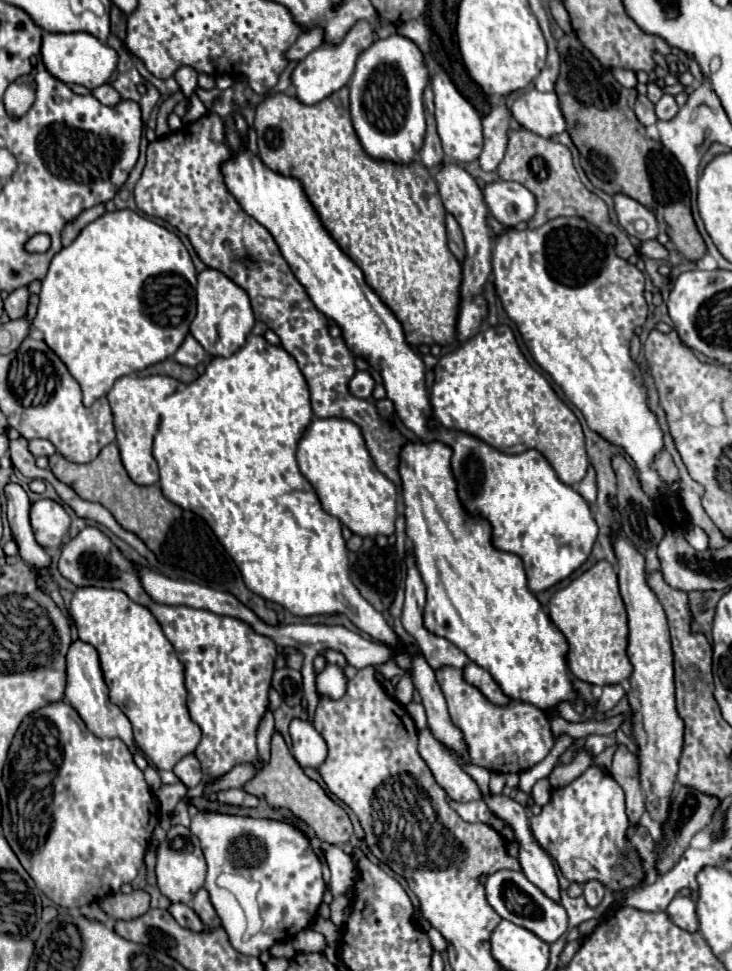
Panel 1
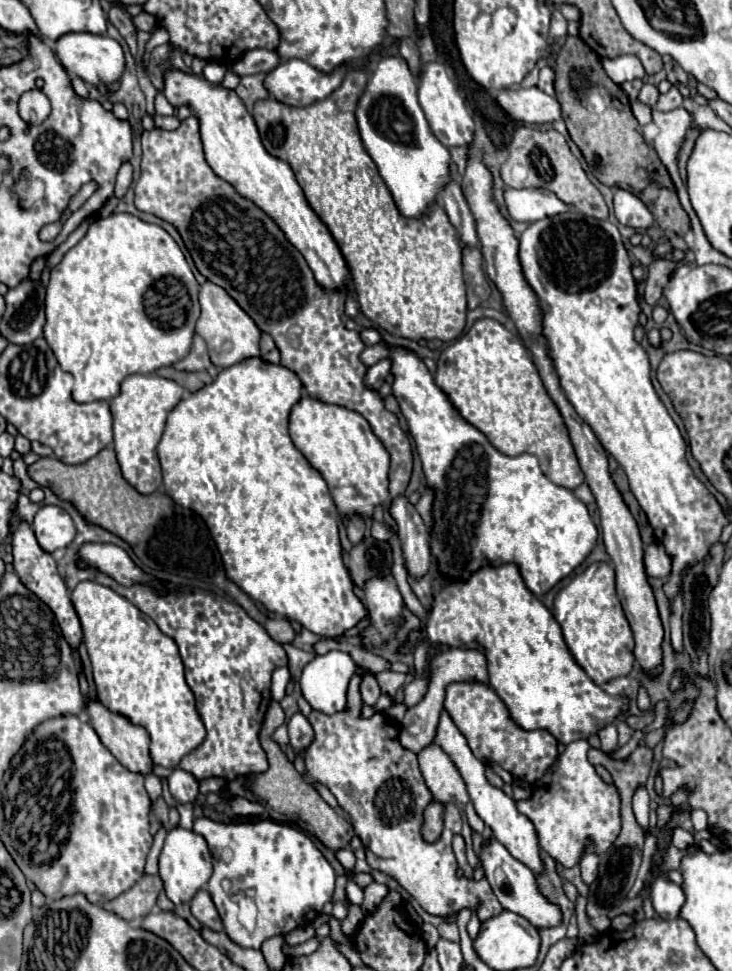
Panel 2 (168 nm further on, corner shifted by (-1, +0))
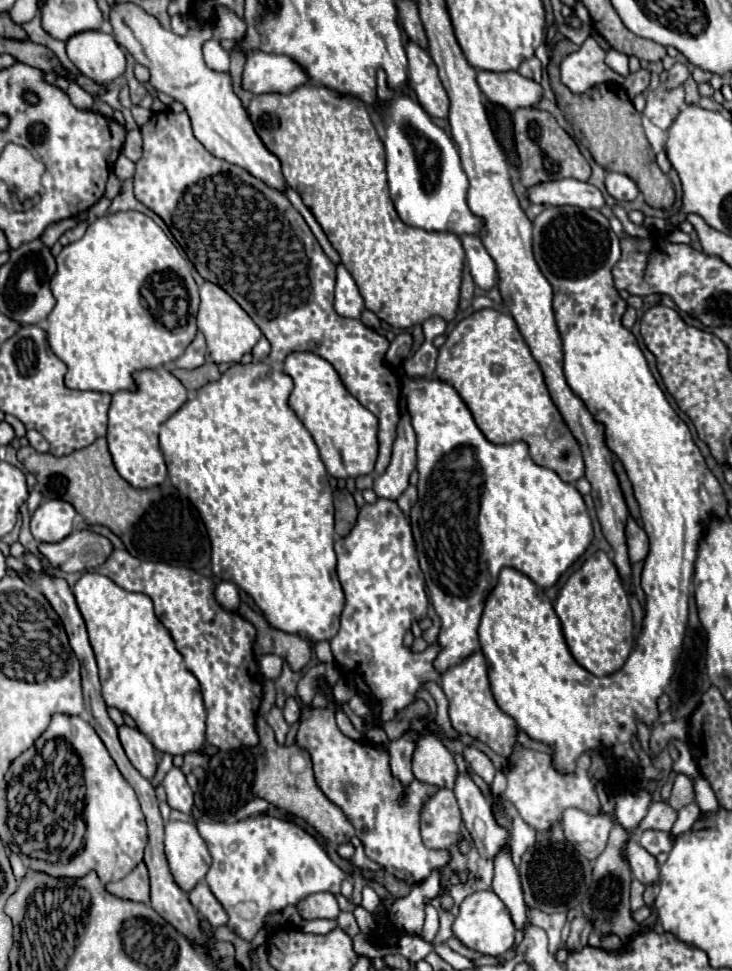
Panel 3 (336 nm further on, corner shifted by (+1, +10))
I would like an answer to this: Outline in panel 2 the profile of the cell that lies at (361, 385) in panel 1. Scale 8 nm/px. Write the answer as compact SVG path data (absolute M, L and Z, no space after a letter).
M389 358L379 360L375 366L371 366L371 368L367 370L367 374L365 374L365 378L363 378L365 386L367 386L369 390L379 390L381 384L383 384L383 380L385 380L385 376L389 374L389 368L391 368Z

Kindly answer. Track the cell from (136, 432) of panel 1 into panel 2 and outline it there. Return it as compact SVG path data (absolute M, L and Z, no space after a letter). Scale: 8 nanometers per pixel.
M133 374L127 376L121 384L119 396L115 396L109 406L113 414L113 432L115 432L115 452L123 472L123 478L141 494L151 494L161 486L161 466L157 458L157 444L165 430L165 420L171 408L183 396L183 388L167 378L153 374Z

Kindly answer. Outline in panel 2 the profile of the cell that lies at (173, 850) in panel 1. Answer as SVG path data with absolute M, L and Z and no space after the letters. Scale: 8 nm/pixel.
M181 826L171 828L167 832L161 856L159 856L159 876L165 884L165 894L173 904L191 902L191 898L207 884L211 878L213 866L211 866L211 854L207 848L207 842L203 836L195 834L193 830L185 830Z

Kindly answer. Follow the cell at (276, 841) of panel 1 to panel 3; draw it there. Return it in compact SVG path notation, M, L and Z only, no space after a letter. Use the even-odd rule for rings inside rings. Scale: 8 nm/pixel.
M259 816L235 824L197 822L197 828L213 858L205 880L229 914L227 926L247 942L263 928L269 912L295 906L299 900L317 892L337 894L345 880L345 872L331 862L323 846L289 820ZM243 902L251 902L251 920L241 914Z

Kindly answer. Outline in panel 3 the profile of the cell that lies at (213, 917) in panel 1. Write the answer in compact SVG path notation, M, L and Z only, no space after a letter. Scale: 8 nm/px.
M203 880L189 892L189 900L213 928L227 924L229 916L225 908L219 904L219 900L213 896L213 892L209 890L209 886Z

